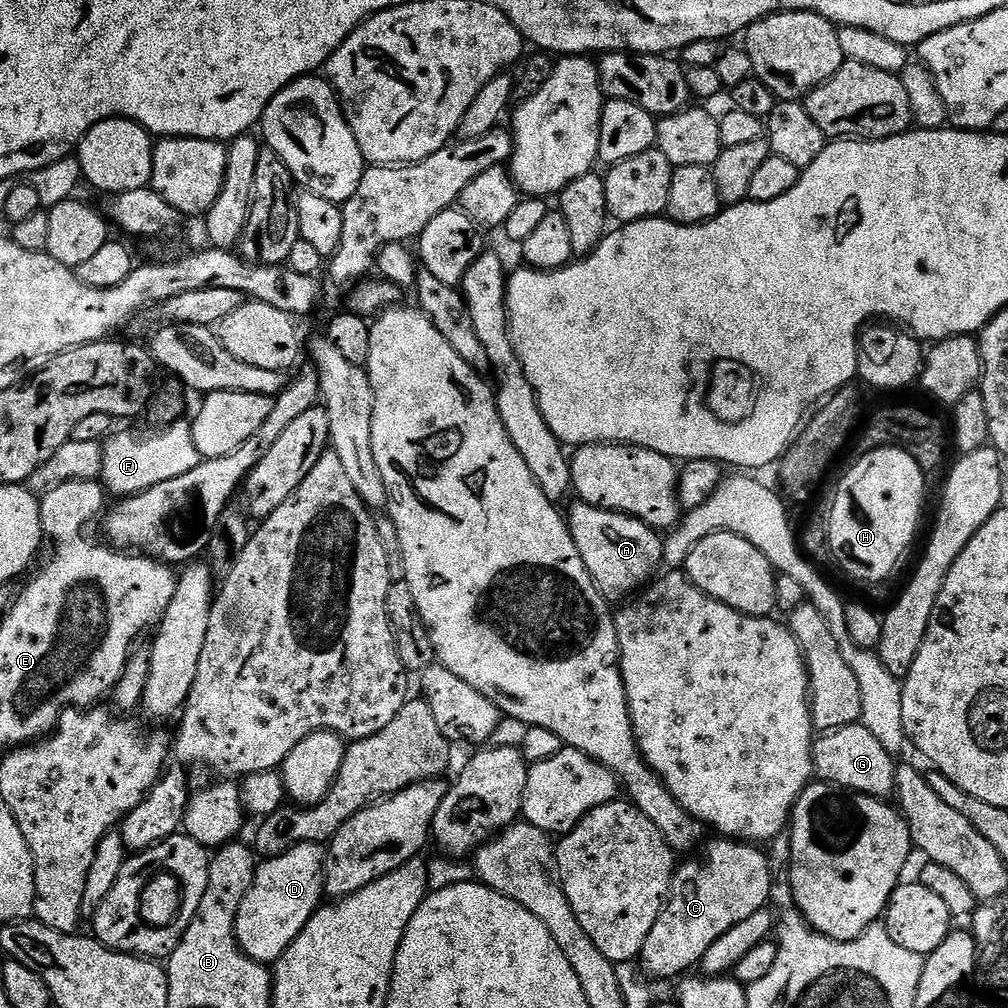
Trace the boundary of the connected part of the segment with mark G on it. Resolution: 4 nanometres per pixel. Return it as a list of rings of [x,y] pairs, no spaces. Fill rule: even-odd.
[[[862,723],[851,724],[845,728],[839,728],[837,732],[825,732],[812,745],[812,770],[823,783],[842,788],[850,792],[861,792],[867,796],[888,798],[896,791],[897,761],[885,750],[882,742],[866,730]]]

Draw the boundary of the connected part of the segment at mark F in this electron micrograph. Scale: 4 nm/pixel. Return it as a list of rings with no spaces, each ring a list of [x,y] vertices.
[[[181,418],[175,420],[173,424],[166,424],[159,430],[152,431],[156,432],[150,433],[149,436],[140,436],[137,440],[128,432],[118,433],[119,431],[117,431],[103,441],[101,450],[102,468],[99,479],[105,489],[111,495],[113,492],[116,498],[133,496],[135,492],[145,492],[150,490],[150,486],[158,486],[161,482],[170,482],[170,478],[182,478],[182,474],[190,474],[190,470],[194,470],[194,466],[200,464],[202,457],[198,445],[194,443],[194,430],[192,429],[191,419]]]

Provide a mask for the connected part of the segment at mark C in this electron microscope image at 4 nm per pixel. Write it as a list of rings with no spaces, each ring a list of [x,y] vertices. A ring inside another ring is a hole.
[[[716,838],[705,850],[704,860],[692,859],[696,858],[685,859],[688,861],[685,864],[683,861],[673,874],[666,907],[640,951],[638,964],[645,977],[657,976],[660,980],[683,977],[699,965],[706,950],[730,926],[738,926],[738,922],[765,908],[772,899],[772,871],[768,869],[767,855],[757,845]]]

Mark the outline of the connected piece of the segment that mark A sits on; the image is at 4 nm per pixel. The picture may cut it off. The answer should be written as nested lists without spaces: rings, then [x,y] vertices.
[[[579,502],[573,504],[573,508],[566,512],[568,529],[574,538],[574,546],[578,546],[578,554],[582,554],[590,578],[596,583],[596,589],[609,602],[627,601],[661,571],[664,564],[661,533],[638,518],[621,512]]]

